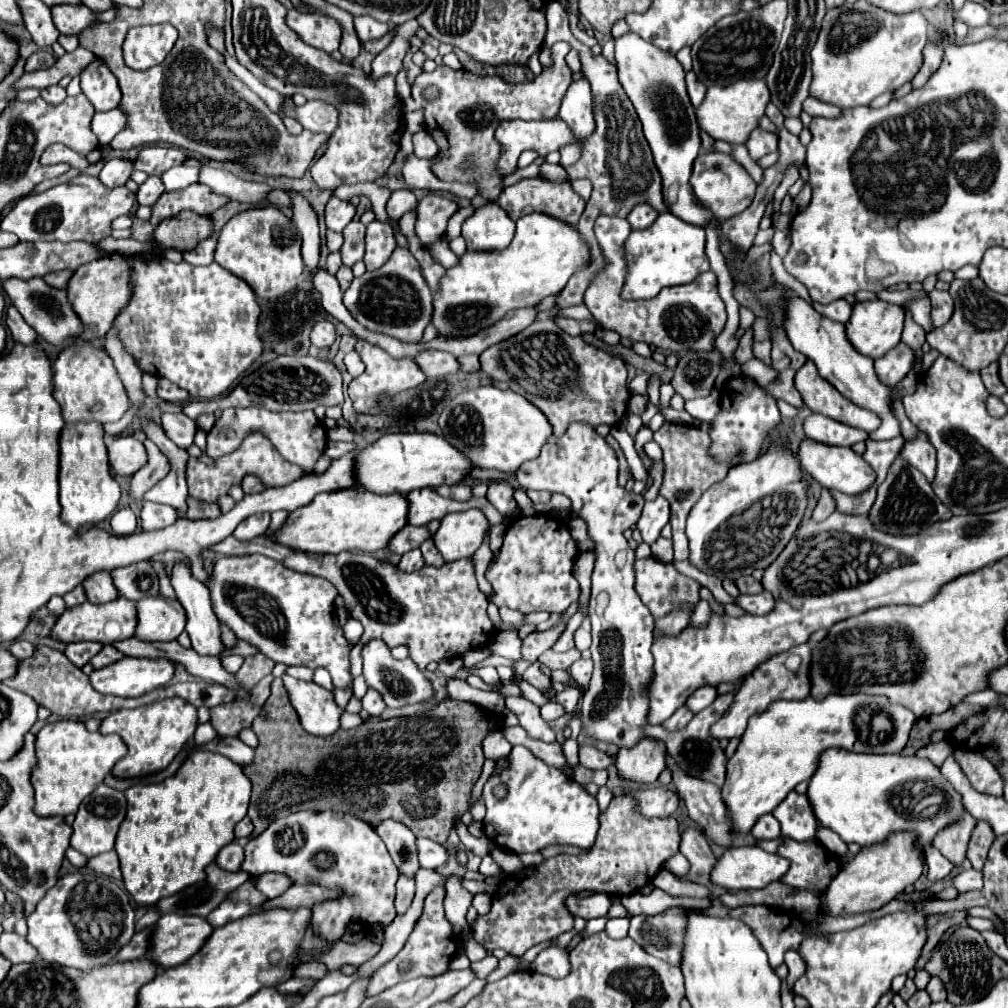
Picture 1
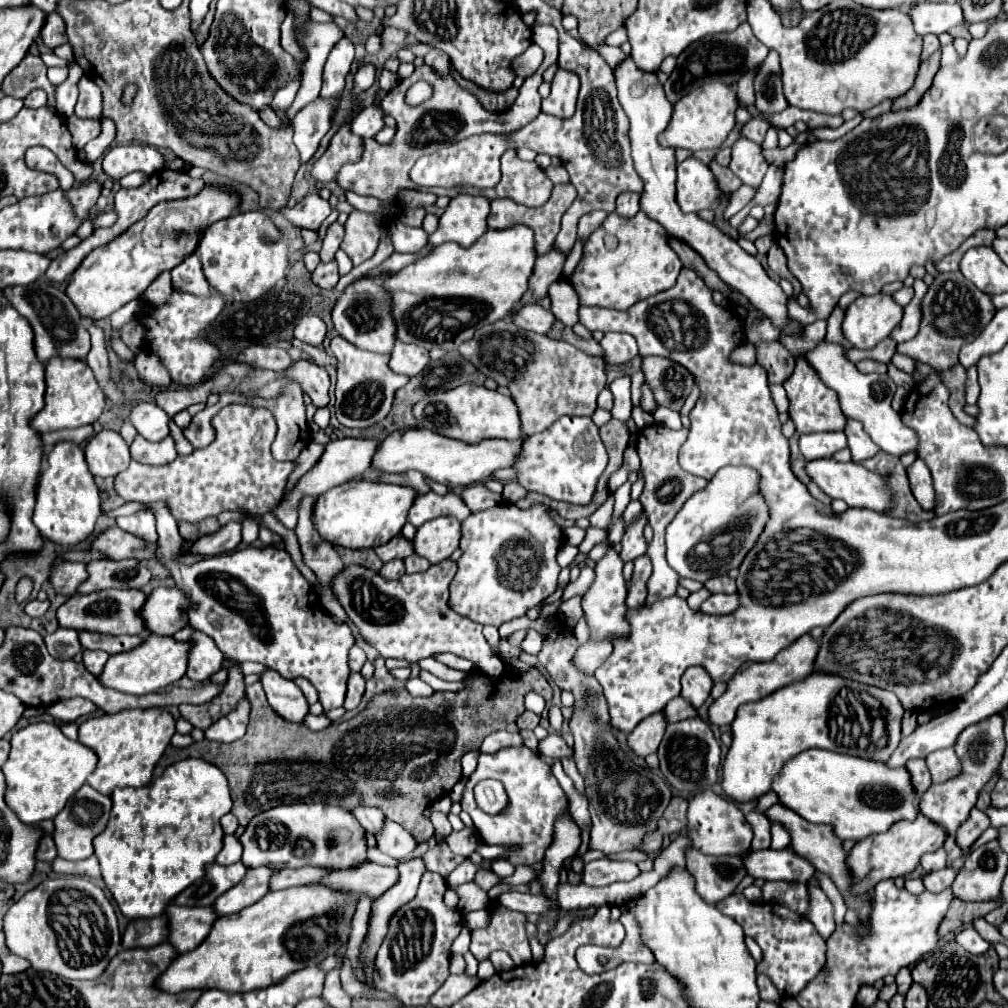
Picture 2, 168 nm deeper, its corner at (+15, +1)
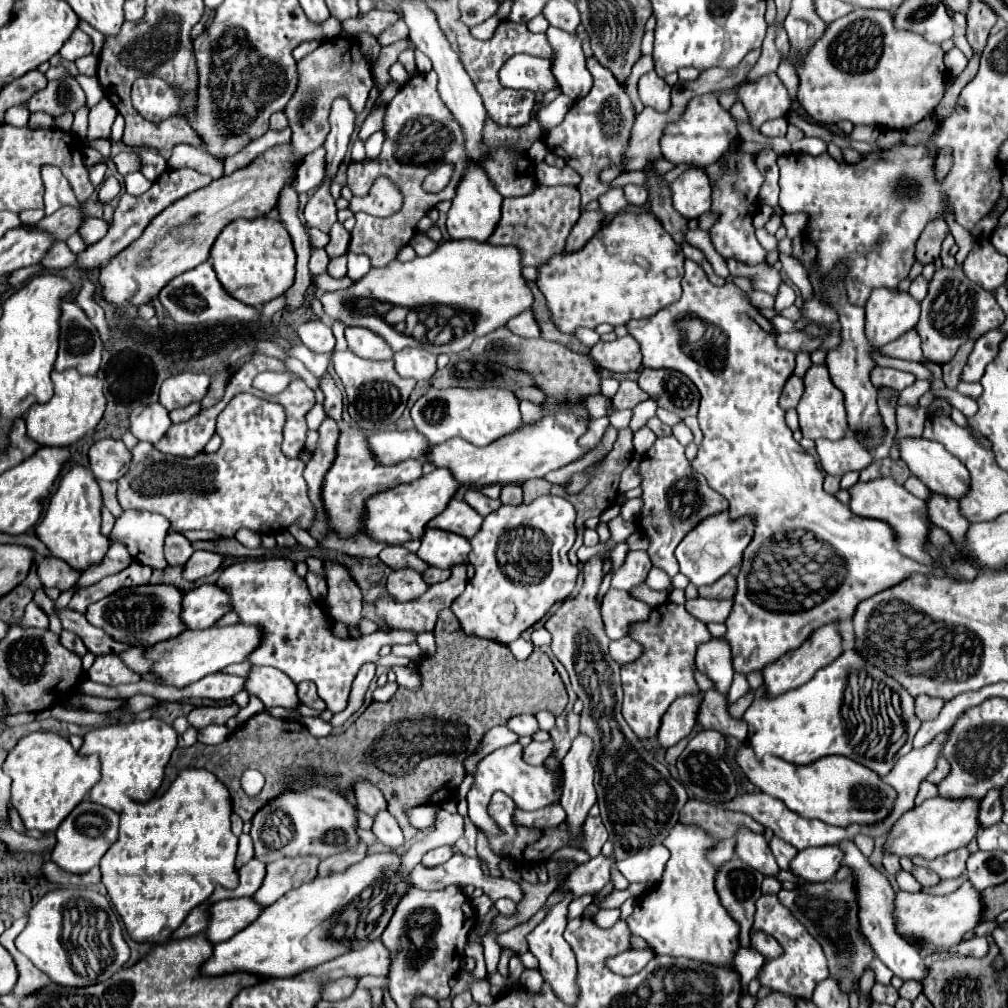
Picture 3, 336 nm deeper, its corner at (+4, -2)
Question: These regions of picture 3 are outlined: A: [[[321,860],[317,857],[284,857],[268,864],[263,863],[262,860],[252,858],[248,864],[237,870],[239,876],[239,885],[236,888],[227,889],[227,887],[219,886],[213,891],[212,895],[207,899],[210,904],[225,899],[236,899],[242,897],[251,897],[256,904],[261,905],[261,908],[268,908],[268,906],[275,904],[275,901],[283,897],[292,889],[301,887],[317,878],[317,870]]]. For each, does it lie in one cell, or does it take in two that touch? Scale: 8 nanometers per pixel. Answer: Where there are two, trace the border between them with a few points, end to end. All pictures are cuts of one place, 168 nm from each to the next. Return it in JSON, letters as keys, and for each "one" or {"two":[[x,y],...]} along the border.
{"A":{"two":[[266,864],[261,884],[251,896]]}}

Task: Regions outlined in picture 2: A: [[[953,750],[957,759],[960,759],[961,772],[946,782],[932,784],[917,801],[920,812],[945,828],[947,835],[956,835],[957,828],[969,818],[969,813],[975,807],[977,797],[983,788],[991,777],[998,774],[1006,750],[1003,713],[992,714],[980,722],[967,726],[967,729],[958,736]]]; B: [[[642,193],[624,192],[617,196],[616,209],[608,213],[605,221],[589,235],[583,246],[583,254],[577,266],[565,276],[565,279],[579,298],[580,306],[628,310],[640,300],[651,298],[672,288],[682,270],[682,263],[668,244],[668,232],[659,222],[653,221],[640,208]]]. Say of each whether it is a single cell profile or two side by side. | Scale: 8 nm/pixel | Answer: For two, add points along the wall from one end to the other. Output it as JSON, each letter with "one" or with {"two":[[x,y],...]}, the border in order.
{"A":"one","B":{"two":[[640,210],[630,217],[624,217],[614,211]]}}

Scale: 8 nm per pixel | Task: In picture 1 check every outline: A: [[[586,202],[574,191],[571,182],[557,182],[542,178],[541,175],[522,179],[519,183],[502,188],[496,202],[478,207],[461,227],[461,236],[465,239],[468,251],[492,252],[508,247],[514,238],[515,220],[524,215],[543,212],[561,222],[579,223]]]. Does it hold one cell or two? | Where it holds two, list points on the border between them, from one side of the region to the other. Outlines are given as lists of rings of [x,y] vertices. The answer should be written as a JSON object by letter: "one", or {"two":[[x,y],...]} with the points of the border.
{"A":{"two":[[494,202],[505,211],[514,220]]}}

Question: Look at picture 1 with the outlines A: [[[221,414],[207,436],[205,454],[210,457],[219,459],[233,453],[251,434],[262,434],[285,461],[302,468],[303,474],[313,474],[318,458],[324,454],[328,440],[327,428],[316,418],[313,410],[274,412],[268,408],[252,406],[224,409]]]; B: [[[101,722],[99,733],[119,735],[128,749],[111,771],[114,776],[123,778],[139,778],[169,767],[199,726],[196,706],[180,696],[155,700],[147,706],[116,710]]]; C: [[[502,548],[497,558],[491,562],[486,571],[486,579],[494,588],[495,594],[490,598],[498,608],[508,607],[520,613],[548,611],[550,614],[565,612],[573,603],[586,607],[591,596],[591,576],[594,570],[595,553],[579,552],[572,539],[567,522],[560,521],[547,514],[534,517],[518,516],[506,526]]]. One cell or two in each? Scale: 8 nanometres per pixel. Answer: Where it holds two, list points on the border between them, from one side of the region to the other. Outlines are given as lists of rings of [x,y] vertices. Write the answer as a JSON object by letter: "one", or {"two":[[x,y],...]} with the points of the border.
{"A":"one","B":"one","C":{"two":[[579,552],[572,568],[573,576],[580,589],[579,603]]}}

